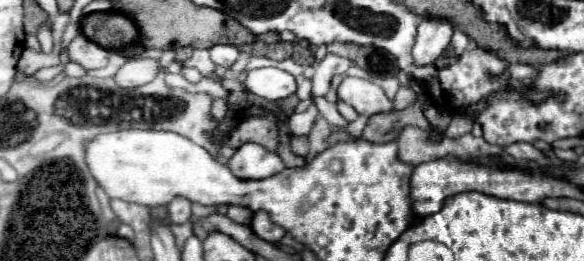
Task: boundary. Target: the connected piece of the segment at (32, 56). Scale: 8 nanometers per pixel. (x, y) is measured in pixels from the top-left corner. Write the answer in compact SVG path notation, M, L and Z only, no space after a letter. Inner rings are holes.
M25 48L21 54L21 60L17 64L17 68L25 74L25 76L33 76L39 68L43 66L55 66L59 64L59 48L55 48L51 54L43 54L43 52L35 52L31 48Z

